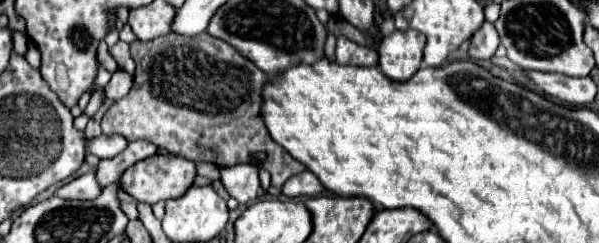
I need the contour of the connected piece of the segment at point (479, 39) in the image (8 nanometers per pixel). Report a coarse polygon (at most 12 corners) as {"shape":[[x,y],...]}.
{"shape":[[486,20],[470,38],[468,54],[488,60],[498,48],[498,34]]}

